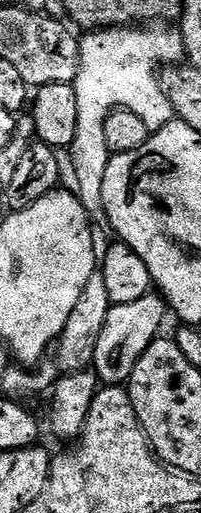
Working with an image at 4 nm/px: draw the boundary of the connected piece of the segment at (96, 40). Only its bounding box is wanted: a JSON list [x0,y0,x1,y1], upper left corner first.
[69,26,185,248]

